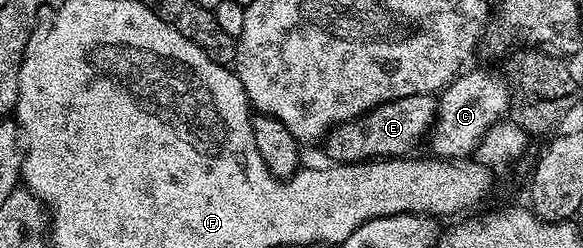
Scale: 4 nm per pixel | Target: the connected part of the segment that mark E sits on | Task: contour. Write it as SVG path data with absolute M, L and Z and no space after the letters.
M412 95L402 99L393 99L390 103L381 103L369 111L364 111L359 117L349 119L345 123L338 123L323 136L325 143L326 160L334 164L367 163L370 160L381 160L390 157L405 157L417 146L422 146L423 140L428 136L434 121L437 119L438 100L433 95Z

